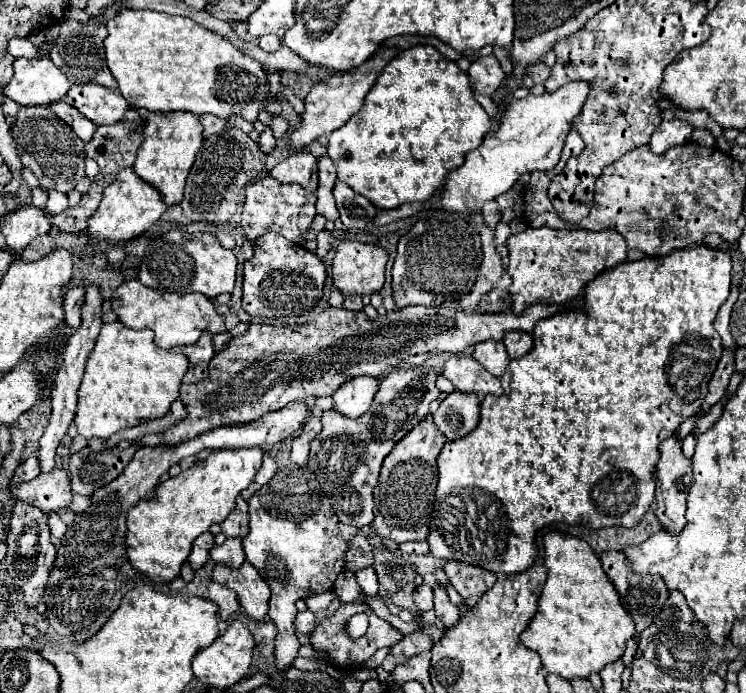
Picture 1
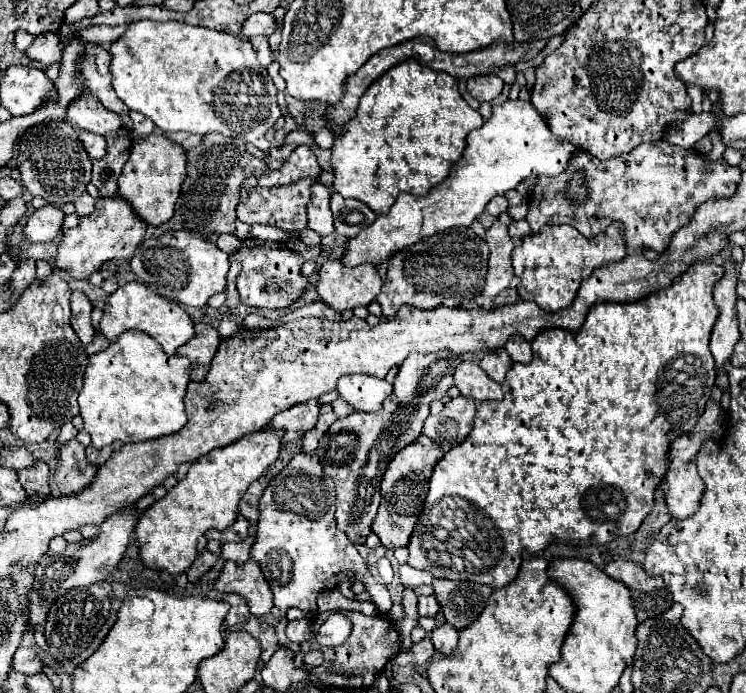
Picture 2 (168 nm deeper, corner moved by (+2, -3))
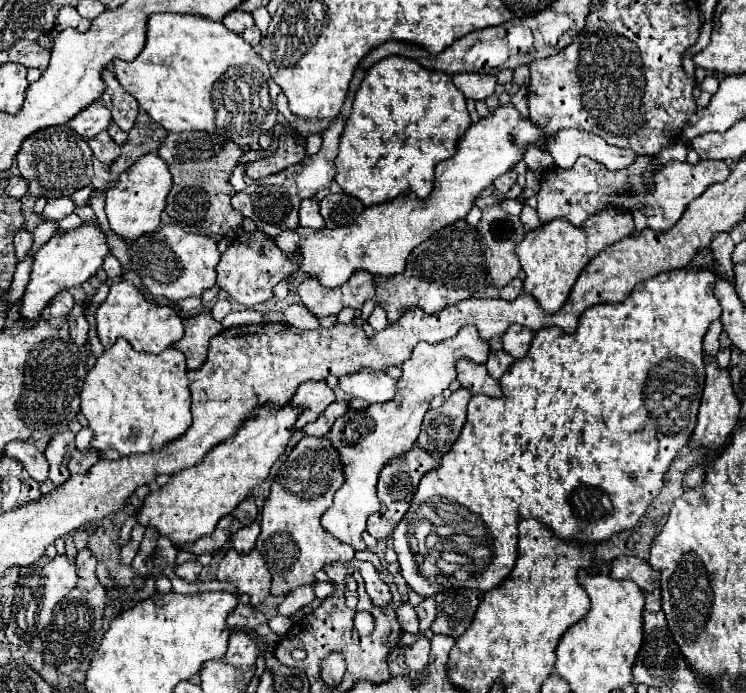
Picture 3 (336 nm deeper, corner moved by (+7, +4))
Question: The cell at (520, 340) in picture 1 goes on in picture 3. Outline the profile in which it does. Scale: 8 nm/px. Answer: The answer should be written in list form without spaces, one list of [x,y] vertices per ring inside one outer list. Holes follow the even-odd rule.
[[[514,324],[514,326],[510,326],[510,328],[506,330],[506,334],[502,336],[502,346],[504,346],[504,350],[506,350],[512,358],[518,360],[518,358],[522,358],[522,356],[528,352],[530,342],[532,342],[532,336],[534,336],[532,330]]]

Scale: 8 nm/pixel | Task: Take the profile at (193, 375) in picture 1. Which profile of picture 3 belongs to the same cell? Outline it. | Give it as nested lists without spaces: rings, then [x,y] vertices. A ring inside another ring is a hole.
[[[208,312],[184,318],[182,322],[184,322],[184,336],[172,346],[184,352],[184,356],[188,360],[186,362],[188,370],[198,370],[206,360],[210,338],[220,334],[224,328]]]

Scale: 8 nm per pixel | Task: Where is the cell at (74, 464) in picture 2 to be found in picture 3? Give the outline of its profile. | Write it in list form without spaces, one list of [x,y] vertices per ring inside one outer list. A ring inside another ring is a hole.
[[[70,430],[58,432],[58,434],[50,440],[50,444],[48,444],[46,452],[44,452],[46,460],[50,462],[50,474],[48,474],[48,478],[50,478],[56,486],[64,484],[64,482],[70,478],[68,460],[70,460],[70,454],[72,454],[72,452],[74,452],[74,432],[70,432]]]

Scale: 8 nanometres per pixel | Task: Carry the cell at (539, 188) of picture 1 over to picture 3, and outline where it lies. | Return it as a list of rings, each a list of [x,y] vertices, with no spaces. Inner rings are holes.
[[[638,154],[634,164],[624,170],[608,170],[604,164],[580,156],[570,170],[550,168],[548,174],[542,176],[540,190],[538,190],[538,218],[542,222],[550,222],[554,218],[564,218],[574,226],[582,226],[590,216],[602,212],[604,208],[620,208],[620,210],[640,210],[648,218],[648,228],[656,232],[666,232],[672,228],[680,216],[684,214],[686,206],[706,192],[708,186],[714,182],[724,182],[730,174],[724,160],[702,160],[698,164],[670,160],[660,164],[654,172],[654,180],[650,190],[646,190],[644,172],[652,164],[654,156]]]

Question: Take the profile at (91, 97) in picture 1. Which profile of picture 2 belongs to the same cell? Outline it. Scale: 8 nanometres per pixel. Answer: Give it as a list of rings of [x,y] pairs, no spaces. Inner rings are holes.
[[[87,93],[69,105],[67,121],[73,127],[79,127],[89,133],[97,133],[97,135],[109,135],[121,127],[119,115],[113,115],[111,111],[107,111],[93,93]]]

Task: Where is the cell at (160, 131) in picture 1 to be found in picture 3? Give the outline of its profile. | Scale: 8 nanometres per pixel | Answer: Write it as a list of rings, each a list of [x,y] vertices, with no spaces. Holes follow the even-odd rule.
[[[144,154],[140,156],[126,172],[120,174],[118,182],[106,192],[108,200],[106,200],[106,216],[108,216],[108,224],[112,228],[112,232],[116,232],[118,236],[122,236],[126,242],[136,240],[138,236],[146,234],[146,232],[154,232],[160,224],[160,216],[166,208],[166,196],[172,188],[172,174],[168,172],[168,164],[158,156],[158,154]]]

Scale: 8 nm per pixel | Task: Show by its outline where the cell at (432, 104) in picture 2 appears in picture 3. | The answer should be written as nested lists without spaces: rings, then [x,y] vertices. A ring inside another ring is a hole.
[[[388,56],[376,62],[364,76],[352,106],[352,114],[344,124],[344,132],[338,142],[336,176],[340,188],[364,202],[374,206],[388,202],[404,192],[414,192],[418,198],[426,198],[434,188],[432,168],[454,154],[460,134],[472,124],[464,94],[452,84],[452,78],[444,72],[430,72],[414,60],[404,56]]]

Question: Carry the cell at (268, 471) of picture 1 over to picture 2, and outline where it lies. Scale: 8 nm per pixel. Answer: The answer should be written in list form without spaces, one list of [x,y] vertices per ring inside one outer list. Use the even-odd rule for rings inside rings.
[[[255,481],[247,493],[243,495],[241,503],[239,503],[239,515],[243,515],[253,527],[257,525],[257,519],[259,519],[259,499],[263,495],[263,487],[259,481]]]

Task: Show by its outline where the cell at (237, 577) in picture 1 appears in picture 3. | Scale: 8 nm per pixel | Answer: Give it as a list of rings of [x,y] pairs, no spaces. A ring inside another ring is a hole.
[[[230,548],[216,570],[216,578],[220,582],[230,582],[238,592],[248,594],[252,606],[270,596],[270,572],[256,550],[240,554]]]

